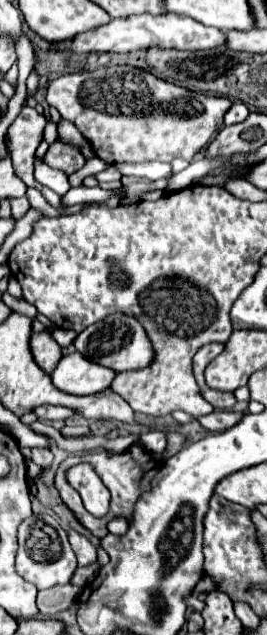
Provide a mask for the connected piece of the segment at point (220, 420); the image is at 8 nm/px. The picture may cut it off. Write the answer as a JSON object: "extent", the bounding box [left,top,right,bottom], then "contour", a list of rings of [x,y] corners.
{"extent":[198,411,244,431],"contour":[[[212,411],[206,417],[200,417],[198,421],[202,423],[204,429],[208,431],[226,431],[230,427],[234,427],[240,419],[244,417],[244,413],[236,413],[236,411]]]}

